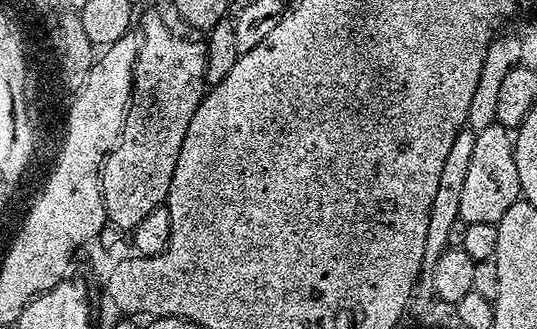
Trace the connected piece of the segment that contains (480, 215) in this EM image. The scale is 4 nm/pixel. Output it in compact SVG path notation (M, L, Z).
M493 123L485 129L475 130L474 151L470 167L466 167L466 183L462 183L460 221L464 225L490 223L496 225L511 205L521 200L518 170L515 167L513 134L506 127Z

